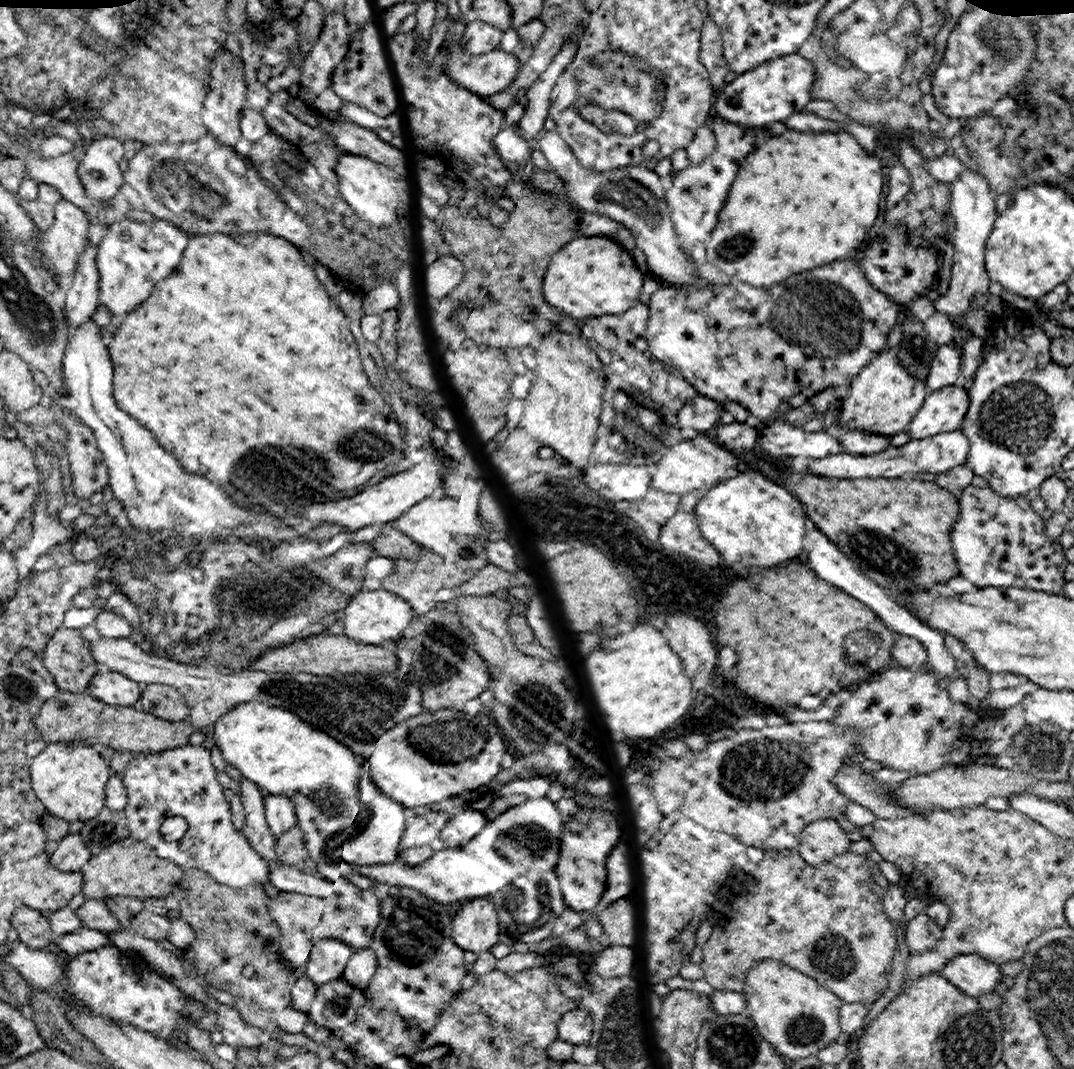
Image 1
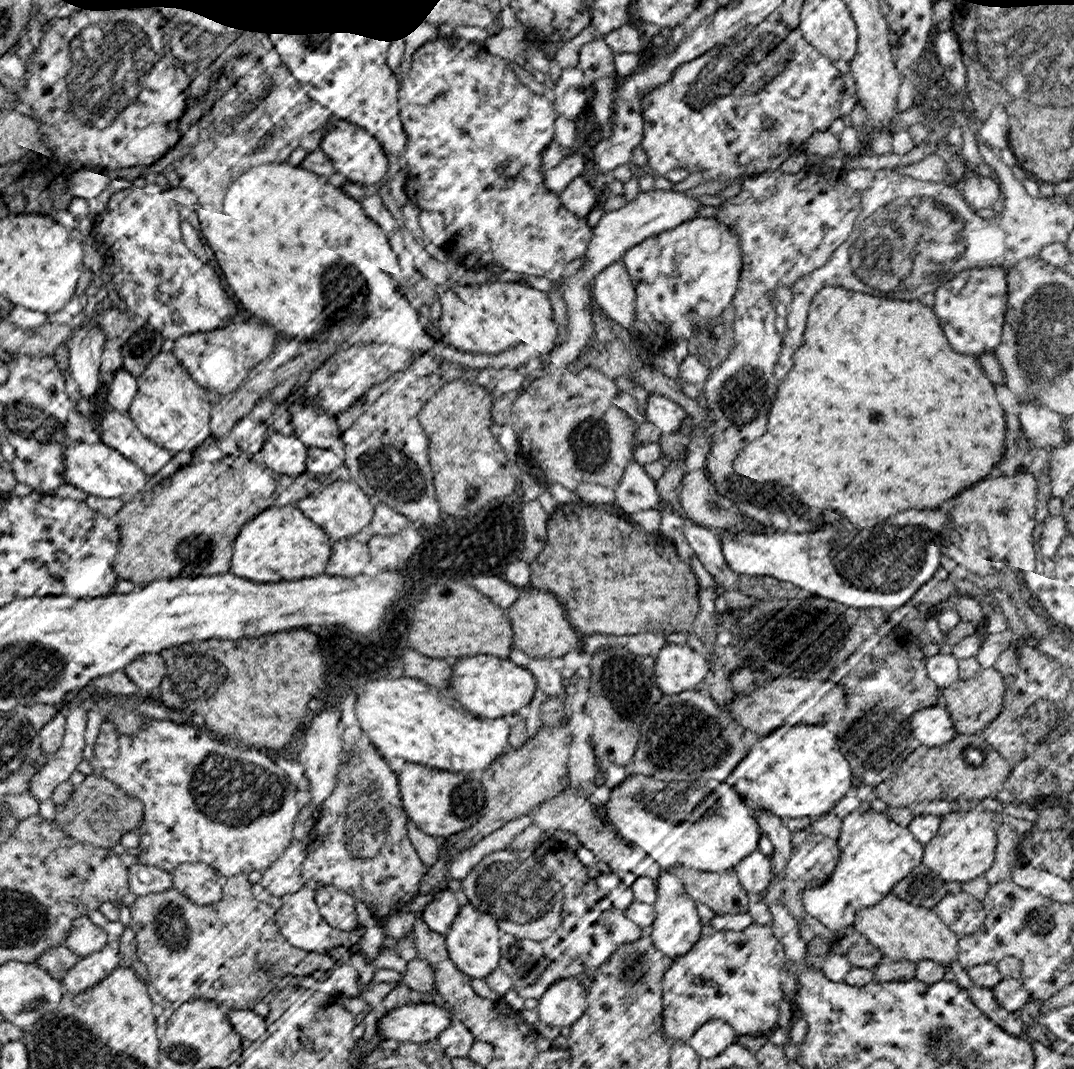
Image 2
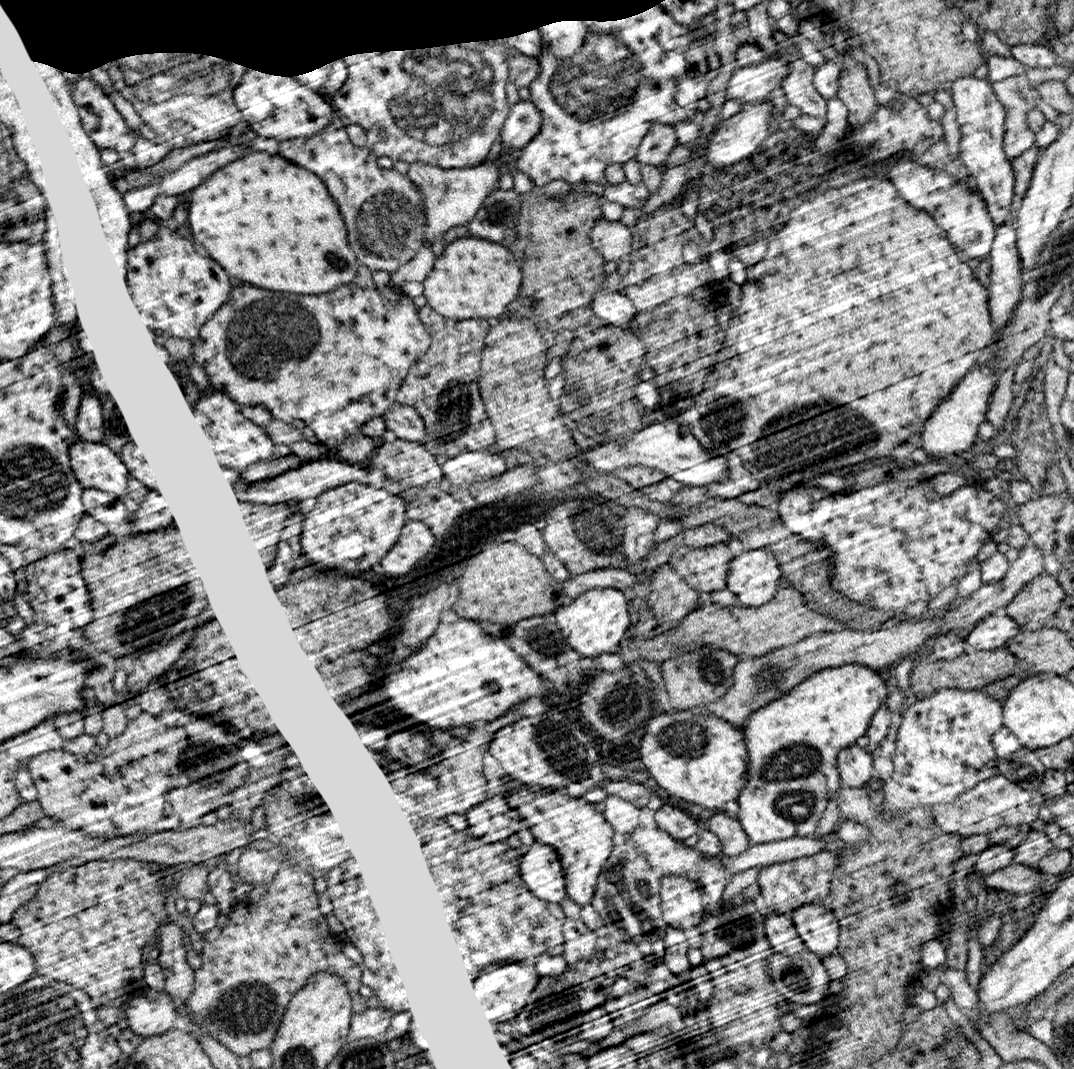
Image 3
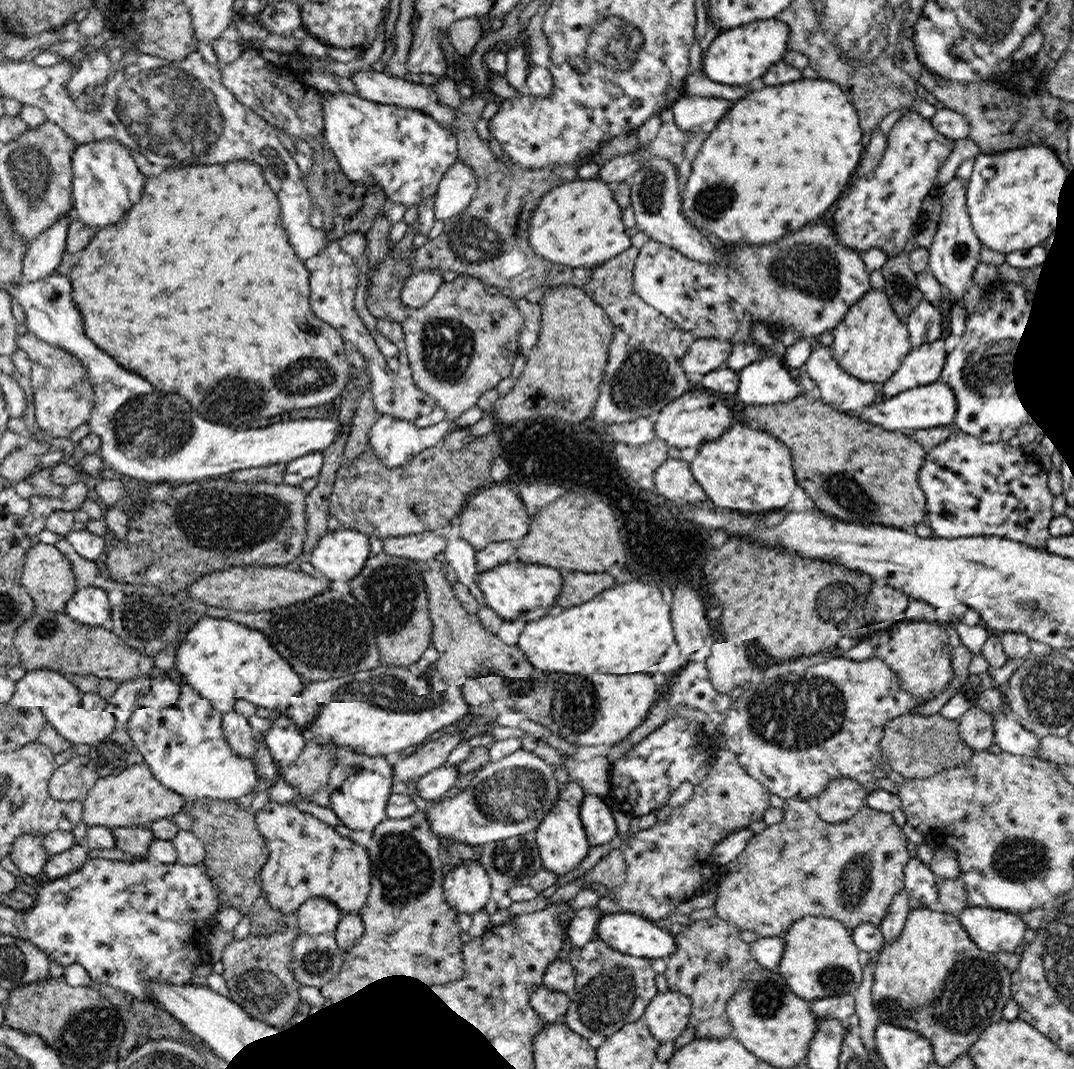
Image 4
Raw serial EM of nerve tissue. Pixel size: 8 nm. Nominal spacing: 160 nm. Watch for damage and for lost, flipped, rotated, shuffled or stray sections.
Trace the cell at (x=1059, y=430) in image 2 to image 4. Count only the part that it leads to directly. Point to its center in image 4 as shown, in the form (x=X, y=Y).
(x=41, y=261)

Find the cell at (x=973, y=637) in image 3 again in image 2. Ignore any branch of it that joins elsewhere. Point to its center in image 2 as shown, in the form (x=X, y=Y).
(x=932, y=726)

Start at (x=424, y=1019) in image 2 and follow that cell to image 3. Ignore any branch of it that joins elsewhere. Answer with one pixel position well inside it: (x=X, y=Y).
(x=499, y=992)

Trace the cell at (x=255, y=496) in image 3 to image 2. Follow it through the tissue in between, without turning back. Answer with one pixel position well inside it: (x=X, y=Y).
(x=102, y=472)

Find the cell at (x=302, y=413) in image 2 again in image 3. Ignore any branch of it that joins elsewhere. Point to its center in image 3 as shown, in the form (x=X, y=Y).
(x=405, y=423)

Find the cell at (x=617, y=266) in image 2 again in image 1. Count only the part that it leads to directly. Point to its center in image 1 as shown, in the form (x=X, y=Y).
(x=445, y=275)

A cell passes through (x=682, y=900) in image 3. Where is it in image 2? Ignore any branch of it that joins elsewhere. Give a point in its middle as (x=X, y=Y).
(x=564, y=1002)

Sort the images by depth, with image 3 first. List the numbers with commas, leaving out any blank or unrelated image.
3, 1, 4, 2

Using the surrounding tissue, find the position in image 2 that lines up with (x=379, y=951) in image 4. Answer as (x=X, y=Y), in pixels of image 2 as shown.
(x=646, y=1057)

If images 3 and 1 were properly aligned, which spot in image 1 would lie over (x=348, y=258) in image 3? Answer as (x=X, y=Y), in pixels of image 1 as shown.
(x=727, y=242)

